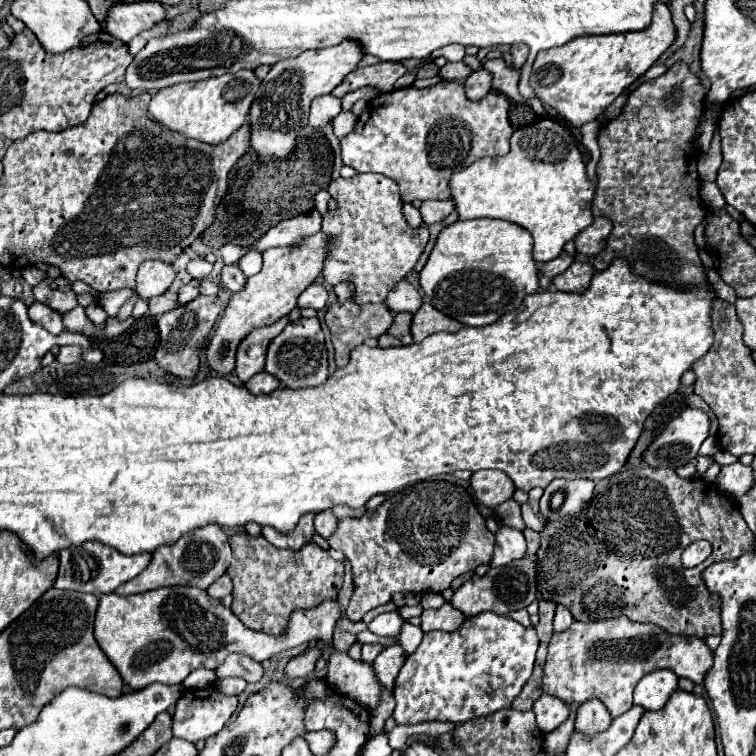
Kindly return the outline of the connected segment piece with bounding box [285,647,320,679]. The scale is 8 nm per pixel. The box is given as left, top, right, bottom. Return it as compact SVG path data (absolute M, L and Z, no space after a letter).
M312 647L310 653L306 653L306 655L294 657L285 668L288 679L303 678L310 673L314 673L314 663L316 663L318 657L320 657L320 651L316 647Z

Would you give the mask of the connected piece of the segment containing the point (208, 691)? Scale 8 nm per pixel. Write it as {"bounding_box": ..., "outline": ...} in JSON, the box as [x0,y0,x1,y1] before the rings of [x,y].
{"bounding_box":[172,685,238,743],"outline":[[[208,685],[204,689],[188,689],[188,691],[184,691],[184,695],[176,701],[176,709],[172,713],[174,737],[196,743],[198,739],[208,739],[208,737],[216,735],[226,725],[232,711],[236,711],[236,705],[238,705],[236,695],[224,695],[214,685]]]}

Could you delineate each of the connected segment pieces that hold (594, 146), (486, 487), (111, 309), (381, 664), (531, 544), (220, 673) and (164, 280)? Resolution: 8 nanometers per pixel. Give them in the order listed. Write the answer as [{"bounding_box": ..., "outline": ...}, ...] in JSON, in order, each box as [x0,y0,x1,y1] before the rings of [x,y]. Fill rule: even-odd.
[{"bounding_box":[580,120,600,187],"outline":[[[594,120],[586,123],[580,129],[582,133],[581,143],[591,155],[591,160],[586,164],[587,175],[595,187],[597,186],[596,167],[600,159],[600,148],[597,141],[600,127],[598,120]]]},{"bounding_box":[470,471,514,507],"outline":[[[476,471],[470,477],[476,499],[486,507],[496,507],[508,501],[514,493],[514,485],[506,473],[500,471]]]},{"bounding_box":[100,289,134,317],"outline":[[[118,289],[118,291],[102,293],[102,301],[100,301],[100,305],[102,305],[102,309],[104,309],[110,317],[116,317],[118,309],[122,307],[122,303],[124,303],[130,295],[134,295],[132,289]]]},{"bounding_box":[372,645,406,691],"outline":[[[390,645],[372,663],[374,665],[374,671],[378,675],[378,681],[380,681],[380,685],[386,691],[392,691],[394,689],[394,681],[396,681],[396,675],[400,671],[404,659],[406,659],[404,649],[400,645]]]},{"bounding_box":[522,527,540,555],"outline":[[[526,527],[522,533],[524,533],[526,541],[528,541],[528,553],[530,553],[530,555],[536,555],[536,551],[538,551],[538,547],[540,547],[540,535],[538,535],[536,531],[528,529],[528,527]]]},{"bounding_box":[216,653,260,683],"outline":[[[230,653],[224,663],[220,663],[216,669],[216,677],[241,677],[248,683],[256,683],[260,679],[260,663],[256,663],[252,657],[244,653]]]},{"bounding_box":[136,261,176,299],"outline":[[[144,261],[138,267],[138,285],[136,285],[136,293],[142,299],[150,299],[156,297],[160,293],[164,293],[164,289],[168,289],[168,285],[172,285],[176,277],[176,271],[172,265],[162,263],[162,261]]]}]

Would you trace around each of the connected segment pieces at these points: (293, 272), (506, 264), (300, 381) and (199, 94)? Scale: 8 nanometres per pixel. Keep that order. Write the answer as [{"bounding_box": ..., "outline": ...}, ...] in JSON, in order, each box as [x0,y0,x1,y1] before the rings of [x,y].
[{"bounding_box":[206,231,330,375],"outline":[[[318,231],[310,237],[304,237],[300,245],[272,247],[262,253],[264,263],[260,273],[248,277],[244,289],[230,297],[230,303],[218,321],[216,333],[210,339],[210,345],[206,349],[206,361],[214,371],[218,371],[220,375],[232,373],[236,347],[244,339],[244,333],[248,333],[248,329],[256,329],[260,325],[278,321],[280,317],[284,317],[284,313],[290,313],[296,307],[298,295],[310,283],[314,283],[322,271],[322,265],[328,257],[328,243],[330,243],[328,239],[330,235],[326,235],[324,231]]]},{"bounding_box":[420,219,538,327],"outline":[[[502,219],[456,221],[444,227],[420,271],[426,299],[444,315],[470,327],[494,323],[504,313],[520,307],[526,295],[538,289],[538,269],[532,259],[530,233]]]},{"bounding_box":[264,317,328,389],"outline":[[[300,317],[298,321],[288,323],[284,331],[270,341],[264,369],[274,377],[278,377],[284,387],[298,389],[298,387],[322,385],[328,379],[328,363],[326,363],[324,333],[318,317],[312,317],[312,319]]]},{"bounding_box":[148,69,260,145],"outline":[[[240,69],[238,73],[212,77],[208,81],[180,83],[160,89],[152,97],[148,111],[158,123],[166,125],[172,131],[182,133],[184,137],[218,145],[224,143],[236,129],[240,129],[248,121],[248,111],[256,97],[258,87],[260,87],[260,79],[254,75],[254,71]]]}]

